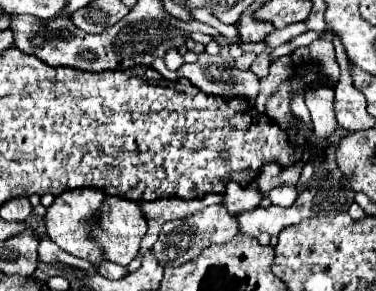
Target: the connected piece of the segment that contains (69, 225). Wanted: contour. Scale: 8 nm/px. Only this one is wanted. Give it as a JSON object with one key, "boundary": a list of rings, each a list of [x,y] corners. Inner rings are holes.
{"boundary":[[[81,188],[81,190],[69,190],[69,192],[59,194],[55,198],[55,202],[47,208],[47,214],[45,214],[45,228],[47,228],[49,238],[53,242],[57,242],[65,252],[69,252],[69,254],[73,254],[77,258],[89,260],[93,264],[101,262],[103,252],[93,242],[91,226],[85,222],[85,218],[99,212],[103,200],[105,200],[105,192],[97,190],[97,188]]]}

